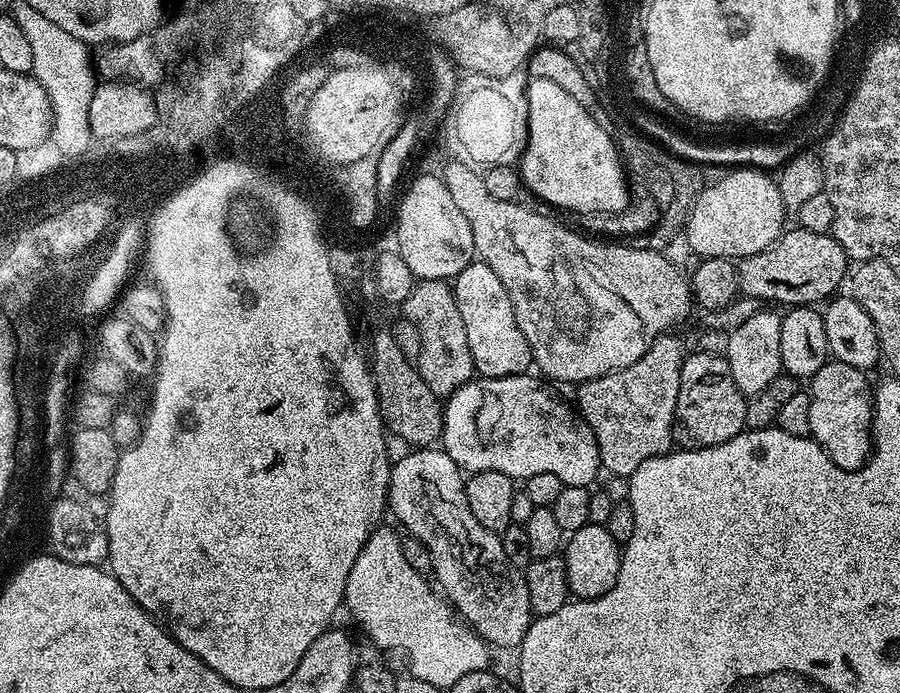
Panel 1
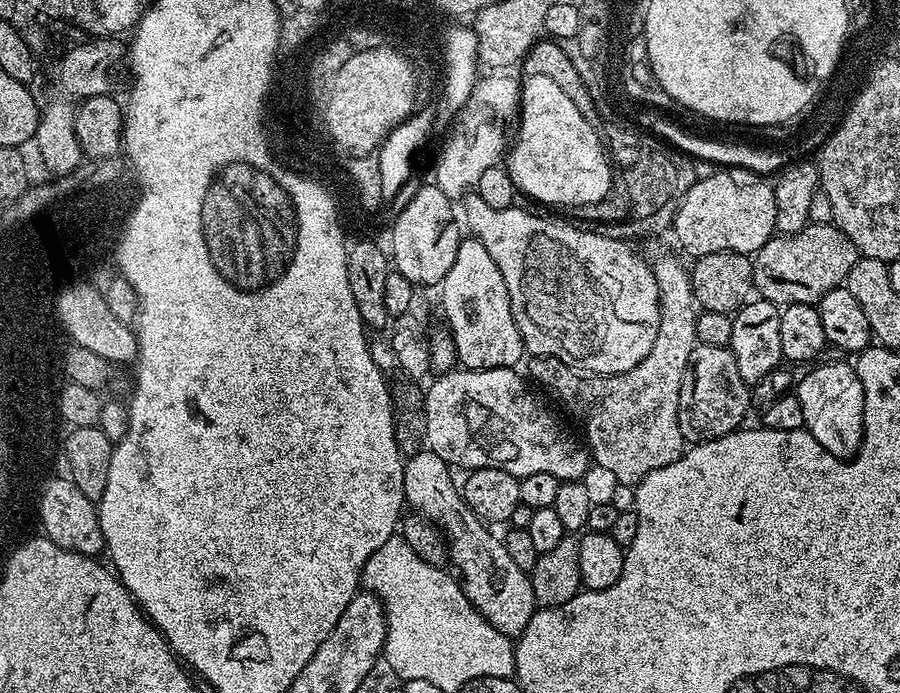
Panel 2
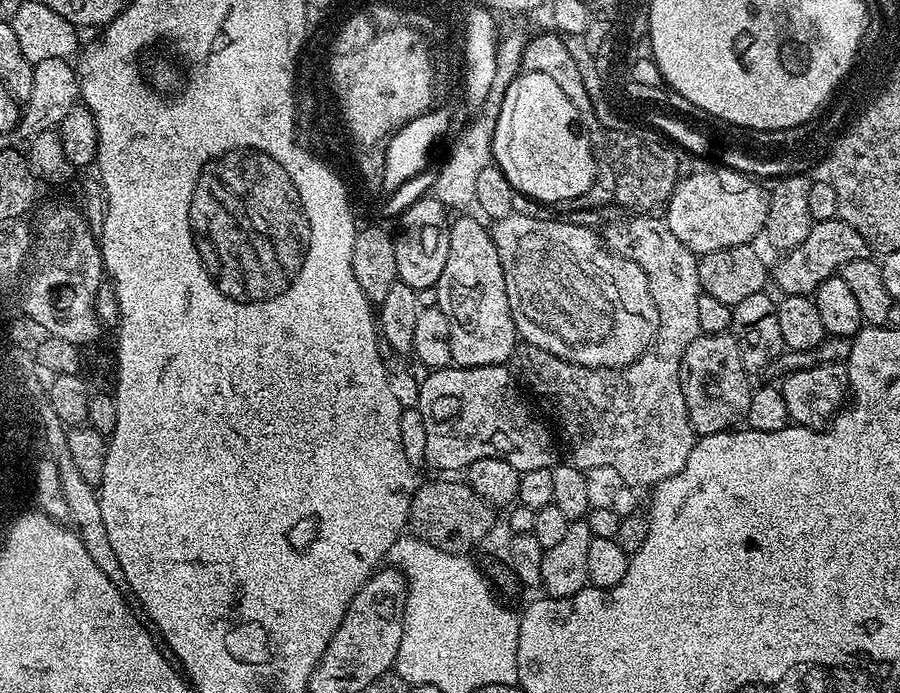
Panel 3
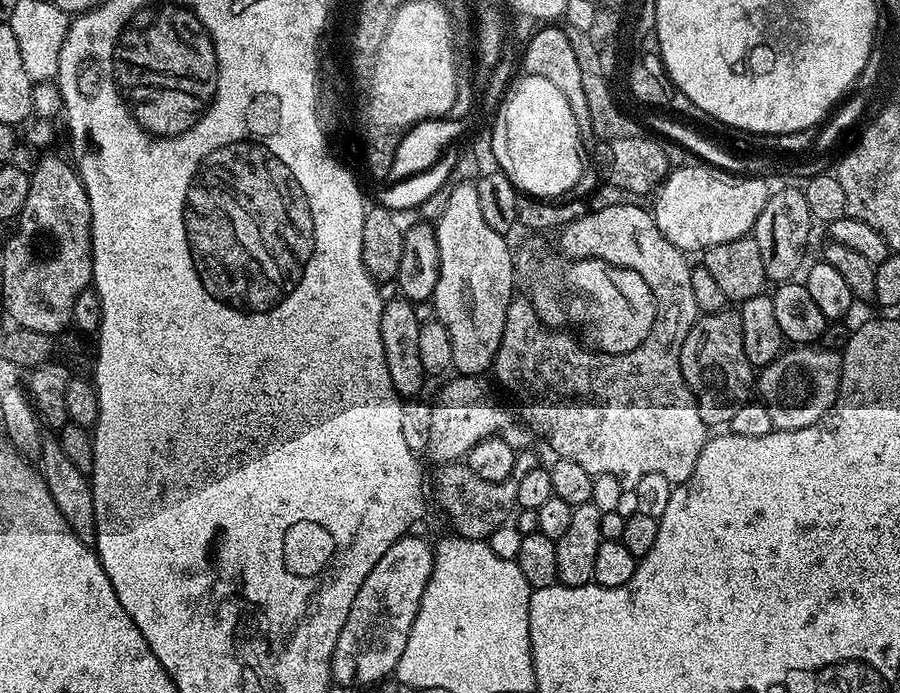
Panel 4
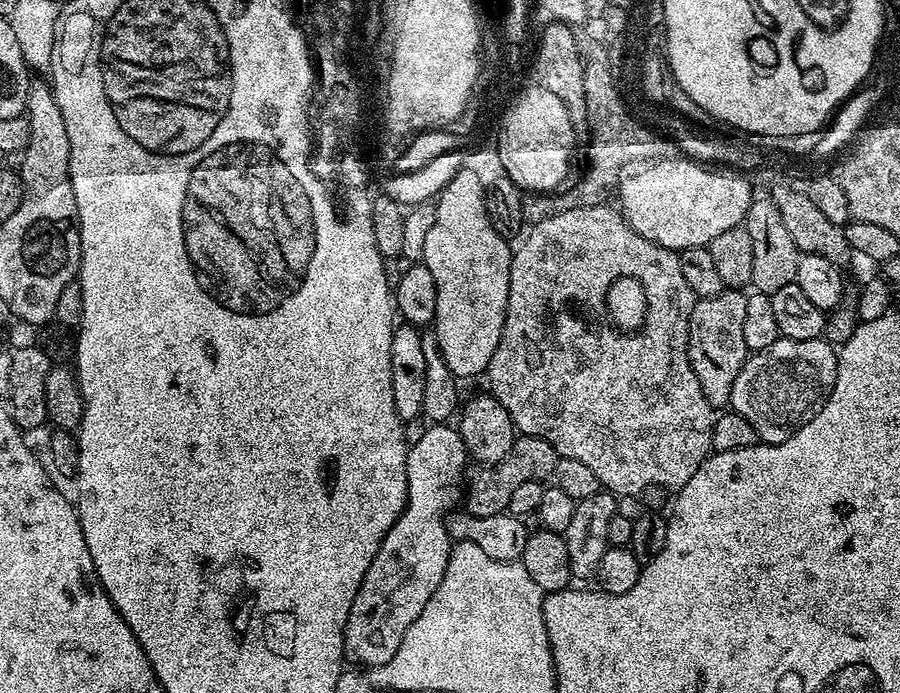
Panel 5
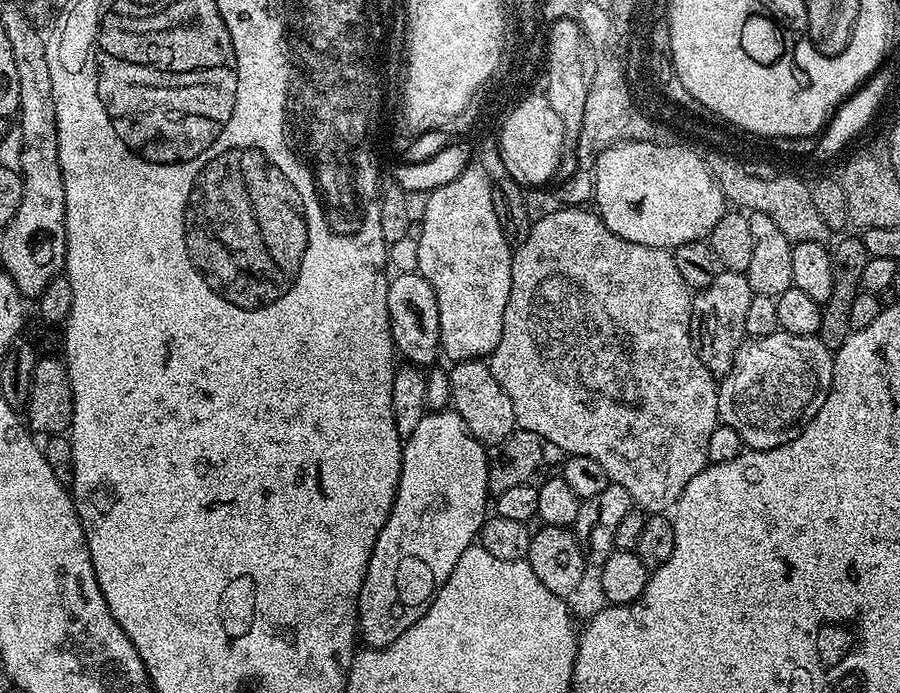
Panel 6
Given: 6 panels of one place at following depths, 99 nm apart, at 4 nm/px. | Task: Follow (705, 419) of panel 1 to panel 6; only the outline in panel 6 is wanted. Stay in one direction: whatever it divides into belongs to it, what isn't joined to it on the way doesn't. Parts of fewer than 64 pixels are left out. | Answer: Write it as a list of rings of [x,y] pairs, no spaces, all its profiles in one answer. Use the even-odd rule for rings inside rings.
[[[721,270],[710,286],[699,289],[692,297],[692,334],[696,341],[696,353],[717,378],[730,374],[738,350],[746,343],[746,314],[753,295],[745,273]]]

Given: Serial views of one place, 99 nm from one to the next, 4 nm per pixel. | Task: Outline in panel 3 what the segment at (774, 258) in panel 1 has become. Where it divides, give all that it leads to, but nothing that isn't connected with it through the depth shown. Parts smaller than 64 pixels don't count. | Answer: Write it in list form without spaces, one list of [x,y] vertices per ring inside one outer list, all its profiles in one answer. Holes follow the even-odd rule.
[[[839,218],[834,220],[817,220],[813,223],[810,234],[802,238],[798,246],[787,249],[784,256],[770,272],[770,280],[781,288],[784,296],[812,296],[816,287],[826,278],[837,275],[846,262],[854,262],[858,258],[869,258],[870,249],[866,238]]]

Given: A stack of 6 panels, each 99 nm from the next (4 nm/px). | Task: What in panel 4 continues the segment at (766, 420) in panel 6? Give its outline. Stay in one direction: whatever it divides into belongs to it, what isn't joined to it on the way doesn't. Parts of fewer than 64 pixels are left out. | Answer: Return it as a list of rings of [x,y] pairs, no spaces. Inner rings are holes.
[[[792,346],[781,352],[777,360],[767,364],[765,368],[759,369],[754,380],[754,388],[757,393],[760,391],[759,403],[766,406],[773,429],[782,432],[802,430],[821,420],[832,409],[832,404],[836,401],[836,395],[840,389],[841,359],[839,351],[823,346]]]

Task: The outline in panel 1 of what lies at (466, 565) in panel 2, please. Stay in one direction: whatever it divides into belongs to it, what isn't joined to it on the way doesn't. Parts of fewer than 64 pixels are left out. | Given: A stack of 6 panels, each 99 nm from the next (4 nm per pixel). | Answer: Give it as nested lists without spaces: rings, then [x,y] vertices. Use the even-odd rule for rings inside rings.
[[[436,446],[417,447],[415,450],[408,450],[400,461],[397,459],[393,463],[392,477],[388,483],[388,508],[391,515],[392,512],[396,515],[395,523],[407,535],[418,538],[418,542],[422,542],[422,546],[430,550],[432,576],[453,609],[489,645],[497,644],[500,648],[516,650],[519,649],[522,638],[526,638],[526,630],[534,619],[528,582],[525,573],[515,568],[506,558],[506,550],[502,550],[499,535],[486,530],[486,526],[482,526],[482,522],[474,518],[470,502],[466,502],[465,483],[461,468],[445,451]]]

